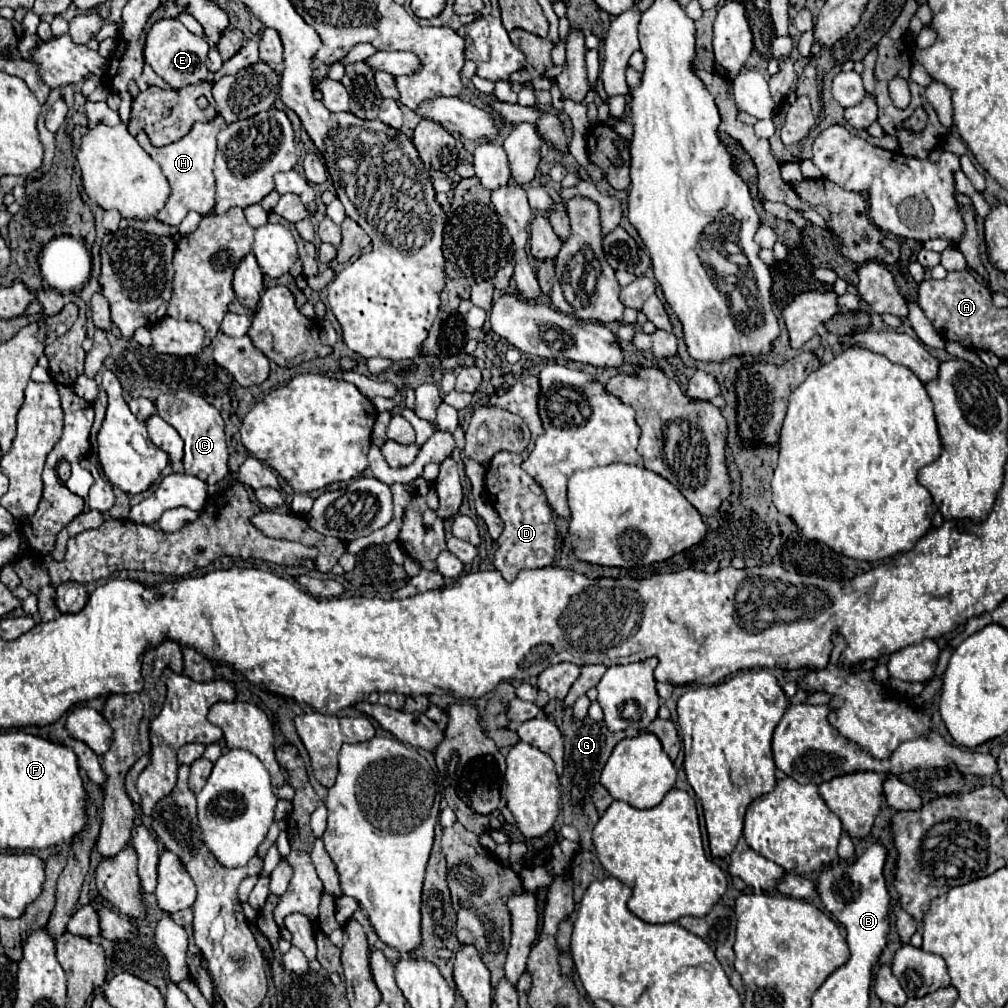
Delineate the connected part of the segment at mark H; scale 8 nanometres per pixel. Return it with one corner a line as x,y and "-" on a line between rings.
215,117
207,123
195,123
193,129
179,141
167,145
167,147
153,147
145,133
137,135
139,145
151,155
153,161
157,161
163,169
163,175
171,183
171,197
163,211
157,213
157,219
167,225
179,225
183,217
189,211
197,211
199,215
207,215
215,207
215,177
213,177
213,159
217,149
217,133
225,129
227,123
223,117

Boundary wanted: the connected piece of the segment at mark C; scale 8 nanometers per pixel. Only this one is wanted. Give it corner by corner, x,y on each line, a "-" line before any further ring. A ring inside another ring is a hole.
191,391
159,395
155,407
159,417
165,419
171,427
175,427
184,441
185,473
199,477
207,485
221,481
229,473
229,469
227,469
227,445
225,445
223,418
219,415
219,411
213,405
209,405
203,397

